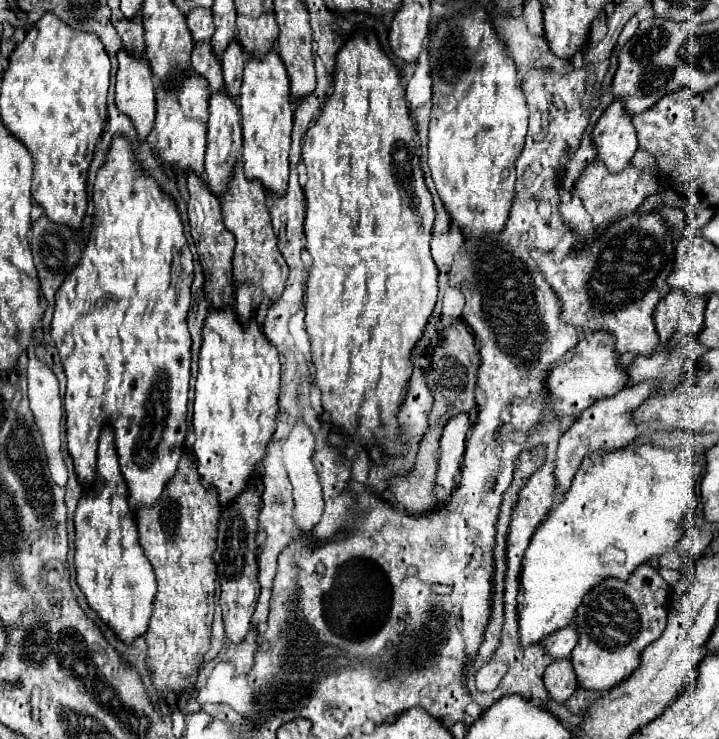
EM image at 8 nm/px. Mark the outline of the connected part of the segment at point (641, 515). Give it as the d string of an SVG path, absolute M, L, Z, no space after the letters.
M638 444L638 446L628 446L628 448L620 448L620 450L604 450L604 452L594 452L588 458L584 458L580 470L576 472L570 490L562 496L562 500L546 514L546 518L542 520L542 524L538 526L538 530L534 532L530 546L526 550L524 562L522 562L522 574L520 574L520 592L518 592L518 620L520 620L520 642L522 646L530 646L536 642L542 642L546 636L550 636L552 632L564 628L570 624L570 620L576 614L576 608L582 604L582 598L590 592L590 588L594 588L596 584L600 584L606 578L618 578L618 580L628 580L630 574L642 566L648 564L652 558L660 558L666 552L672 552L676 548L676 544L680 542L680 538L686 534L684 528L684 518L692 516L692 512L698 506L698 494L696 494L696 484L702 476L702 468L696 466L696 454L690 450L670 450L670 448L660 448L656 444Z

